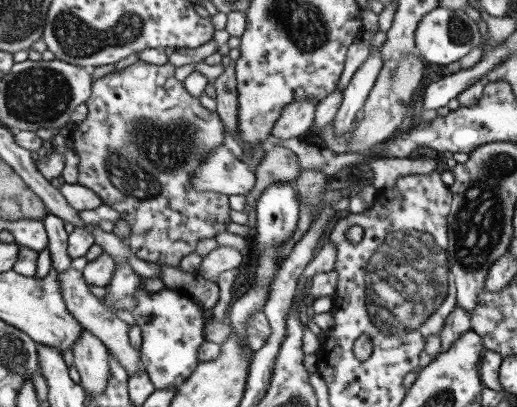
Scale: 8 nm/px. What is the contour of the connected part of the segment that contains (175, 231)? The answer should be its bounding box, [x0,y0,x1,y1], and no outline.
[70,60,229,267]

